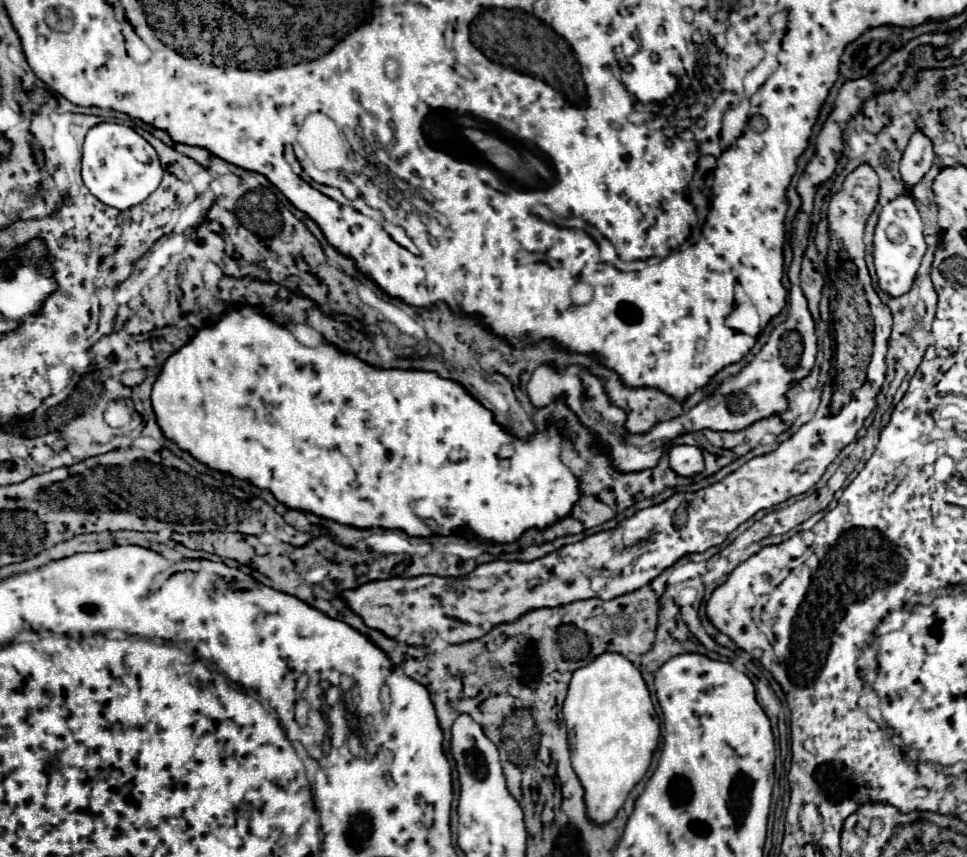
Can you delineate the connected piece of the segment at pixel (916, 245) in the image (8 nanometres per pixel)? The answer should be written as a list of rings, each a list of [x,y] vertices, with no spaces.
[[[897,197],[897,199],[889,201],[883,207],[883,211],[879,215],[879,223],[875,227],[873,259],[875,259],[879,287],[893,297],[907,293],[913,283],[913,277],[921,265],[925,251],[927,251],[927,245],[923,241],[923,221],[919,217],[919,211],[917,211],[913,199]]]

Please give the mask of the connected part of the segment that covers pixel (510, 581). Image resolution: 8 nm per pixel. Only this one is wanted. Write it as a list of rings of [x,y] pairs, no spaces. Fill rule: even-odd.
[[[861,165],[851,175],[847,175],[847,179],[843,183],[843,189],[833,195],[833,199],[829,201],[829,211],[827,211],[827,221],[829,221],[829,233],[831,233],[832,241],[857,241],[857,248],[852,244],[852,248],[849,250],[839,251],[837,260],[839,262],[849,260],[856,266],[858,281],[863,284],[863,291],[865,291],[867,301],[871,305],[873,353],[871,353],[871,361],[866,371],[866,381],[871,385],[871,388],[861,388],[862,391],[857,391],[851,397],[849,405],[841,407],[839,411],[831,411],[832,393],[829,390],[831,383],[826,384],[823,387],[819,411],[815,413],[815,417],[809,423],[805,423],[793,437],[783,441],[777,447],[777,451],[773,451],[771,455],[763,455],[763,457],[755,457],[755,459],[747,461],[741,469],[733,471],[723,481],[719,481],[719,483],[715,483],[707,489],[701,489],[697,493],[677,493],[661,505],[653,505],[649,509],[637,511],[633,517],[623,519],[615,529],[587,536],[579,543],[565,545],[565,547],[561,547],[561,549],[557,549],[557,551],[553,551],[553,553],[549,553],[541,559],[529,561],[529,563],[523,563],[523,561],[483,563],[473,573],[469,573],[465,577],[419,575],[419,577],[411,577],[411,579],[391,577],[391,579],[385,579],[385,581],[371,581],[371,583],[365,583],[365,585],[361,585],[353,591],[345,591],[343,599],[347,601],[347,605],[365,621],[367,627],[377,629],[377,631],[385,633],[387,637],[391,637],[395,641],[403,641],[407,645],[431,645],[431,641],[435,637],[441,637],[445,643],[465,643],[465,641],[473,641],[473,639],[483,637],[485,633],[489,633],[499,623],[517,621],[525,611],[531,611],[531,609],[559,607],[559,605],[567,605],[567,603],[573,603],[573,601],[579,601],[579,599],[591,599],[591,597],[599,597],[599,599],[607,601],[607,599],[615,599],[615,597],[633,593],[633,591],[645,587],[657,575],[661,575],[667,567],[671,567],[683,555],[703,553],[709,547],[721,545],[725,541],[725,537],[731,531],[737,529],[737,525],[751,519],[757,511],[775,507],[775,505],[785,503],[787,499],[791,499],[795,495],[807,493],[821,479],[821,475],[827,471],[827,467],[839,455],[839,451],[843,447],[847,447],[851,441],[855,441],[855,437],[857,437],[859,429],[863,427],[865,419],[875,409],[875,399],[877,399],[885,381],[887,371],[885,357],[889,337],[891,337],[891,327],[893,327],[893,315],[891,315],[891,309],[885,303],[881,303],[881,297],[877,295],[877,291],[871,285],[872,279],[865,261],[865,243],[863,240],[865,223],[867,223],[869,215],[873,213],[877,205],[879,186],[880,179],[873,173],[873,169],[869,165]],[[681,503],[687,503],[687,523],[681,529],[677,529],[673,525],[673,513],[677,511],[677,507]]]

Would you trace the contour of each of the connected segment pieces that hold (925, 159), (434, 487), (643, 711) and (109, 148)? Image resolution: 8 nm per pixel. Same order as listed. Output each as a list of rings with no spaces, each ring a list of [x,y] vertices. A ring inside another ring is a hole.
[[[915,133],[903,153],[901,159],[901,175],[905,185],[913,187],[923,179],[923,175],[931,169],[931,163],[935,159],[933,145],[923,133]]]
[[[231,307],[221,319],[203,327],[185,347],[181,347],[169,361],[165,361],[151,393],[153,411],[157,415],[157,423],[165,437],[175,441],[181,449],[189,451],[195,459],[205,463],[211,469],[229,473],[237,479],[247,479],[253,485],[267,489],[275,495],[277,501],[289,505],[289,509],[311,511],[319,517],[333,519],[351,527],[383,527],[383,529],[401,529],[411,537],[427,537],[433,533],[451,535],[459,533],[465,537],[479,537],[487,541],[511,543],[521,537],[525,529],[537,527],[543,529],[553,521],[569,515],[569,509],[575,505],[579,491],[575,475],[561,463],[561,423],[555,423],[543,433],[529,437],[527,441],[513,439],[505,433],[497,423],[493,423],[491,411],[479,405],[461,385],[449,379],[441,379],[435,373],[425,371],[399,371],[399,369],[375,369],[353,355],[335,353],[335,347],[329,343],[321,343],[319,347],[303,347],[285,327],[273,323],[267,315],[261,313],[259,307]],[[515,443],[513,459],[499,459],[497,451],[501,445]],[[427,519],[435,521],[435,527],[427,523]]]
[[[603,653],[589,665],[579,667],[569,683],[569,693],[563,703],[563,718],[569,733],[571,763],[585,789],[589,817],[593,817],[593,821],[611,821],[625,803],[629,791],[647,773],[653,751],[659,743],[659,717],[639,669],[619,653]]]
[[[99,123],[91,127],[85,137],[81,175],[85,187],[101,203],[125,211],[143,203],[159,187],[163,169],[155,149],[131,127],[119,123]]]

